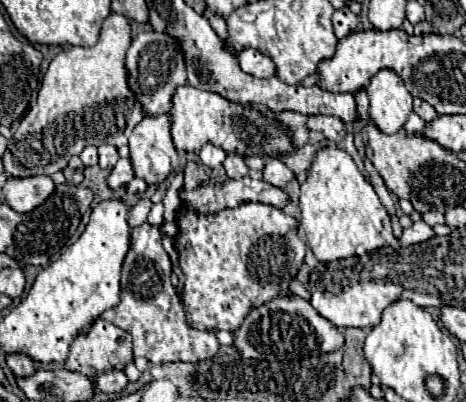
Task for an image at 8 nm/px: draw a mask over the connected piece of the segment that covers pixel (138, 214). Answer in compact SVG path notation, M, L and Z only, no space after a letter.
M140 199L140 203L130 211L130 217L128 217L128 225L130 227L138 227L146 221L148 213L152 209L152 201L150 199Z

